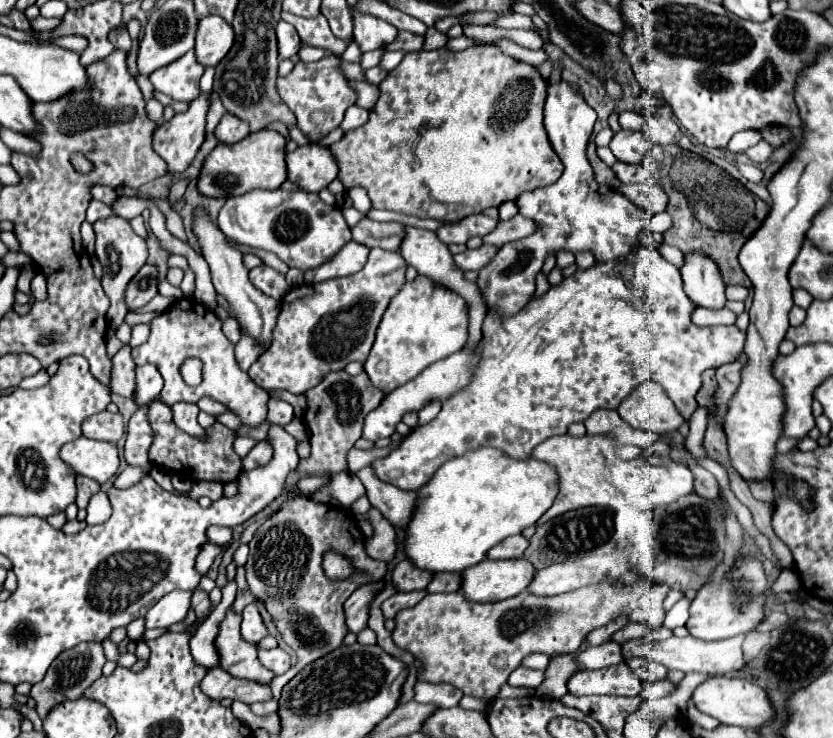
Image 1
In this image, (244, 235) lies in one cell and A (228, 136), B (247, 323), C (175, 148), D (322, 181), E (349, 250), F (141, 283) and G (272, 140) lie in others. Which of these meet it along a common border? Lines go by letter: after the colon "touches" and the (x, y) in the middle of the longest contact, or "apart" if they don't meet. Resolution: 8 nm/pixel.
A: apart
B: touches (222, 232)
C: apart
D: touches (307, 191)
E: touches (328, 260)
F: apart
G: touches (252, 190)

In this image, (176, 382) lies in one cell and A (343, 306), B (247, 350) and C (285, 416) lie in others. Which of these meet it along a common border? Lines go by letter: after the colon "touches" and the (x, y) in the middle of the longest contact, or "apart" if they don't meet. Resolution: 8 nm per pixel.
A: touches (255, 383)
B: touches (237, 361)
C: touches (266, 408)

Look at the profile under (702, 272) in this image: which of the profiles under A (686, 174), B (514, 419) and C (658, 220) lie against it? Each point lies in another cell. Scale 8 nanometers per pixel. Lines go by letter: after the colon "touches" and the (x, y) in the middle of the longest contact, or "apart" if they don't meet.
A: touches (713, 260)
B: touches (685, 291)
C: apart

